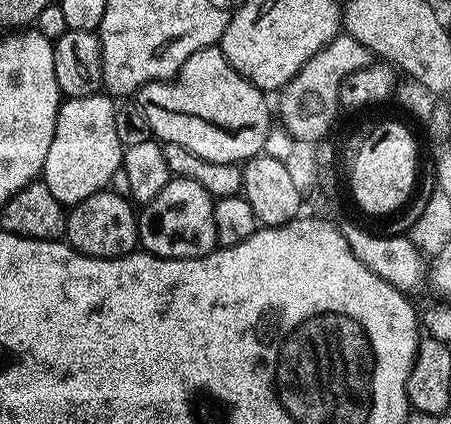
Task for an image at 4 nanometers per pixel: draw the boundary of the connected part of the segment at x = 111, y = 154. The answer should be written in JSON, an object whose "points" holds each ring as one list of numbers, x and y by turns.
{"points":[[105,92,62,101,43,171,43,181,51,188,51,196,55,196,62,206,71,208,77,202,87,200,87,196,106,189,115,172,122,169,123,147,115,132,116,111,114,99]]}

